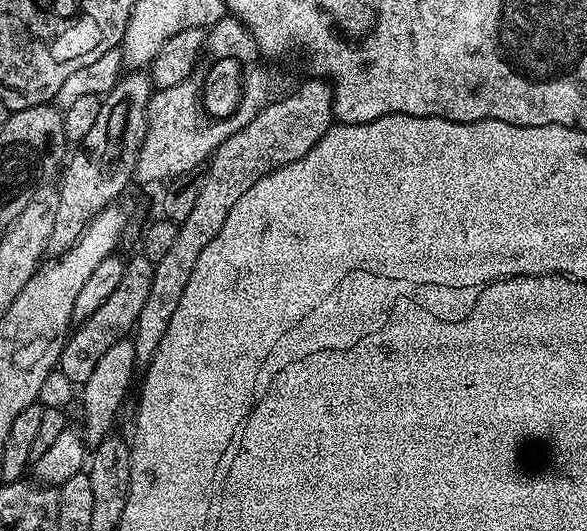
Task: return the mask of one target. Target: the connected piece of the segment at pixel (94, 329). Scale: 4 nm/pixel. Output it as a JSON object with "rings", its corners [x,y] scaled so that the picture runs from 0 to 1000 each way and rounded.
{"rings":[[[232,478],[216,490],[213,516],[206,516],[206,533],[199,537],[199,546],[193,546],[193,554],[179,561],[177,573],[158,584],[158,591],[152,591],[152,599],[140,605],[109,638],[97,693],[111,704],[111,712],[118,712],[131,727],[140,727],[158,706],[158,695],[165,691],[167,678],[186,661],[186,652],[225,631],[233,599],[240,599],[240,582],[254,563],[254,539],[261,539],[262,507],[262,495],[252,482]]]}

